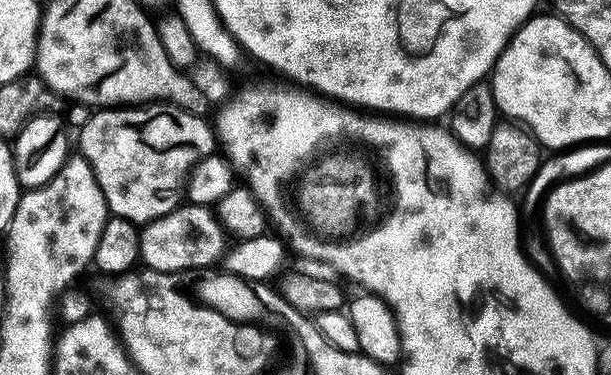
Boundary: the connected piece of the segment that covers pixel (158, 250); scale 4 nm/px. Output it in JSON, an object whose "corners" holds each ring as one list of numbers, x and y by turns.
{"corners":[[188,202,157,217,151,223,142,224,139,233,139,258,144,268,170,273,191,271,194,267,211,269,225,254,223,239,225,240,225,232,216,212,210,206]]}

